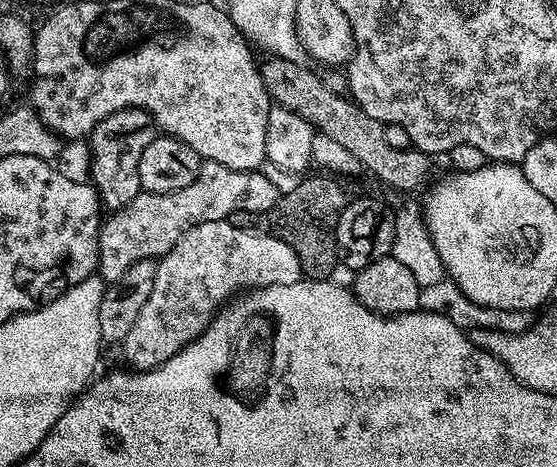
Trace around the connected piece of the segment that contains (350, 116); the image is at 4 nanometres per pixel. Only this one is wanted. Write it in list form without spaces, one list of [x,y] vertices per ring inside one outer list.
[[[270,56],[265,61],[260,64],[260,71],[272,100],[278,106],[305,117],[318,132],[344,146],[349,153],[357,157],[360,166],[383,181],[384,186],[408,193],[407,191],[413,191],[419,186],[422,188],[428,182],[430,156],[416,151],[415,148],[408,151],[393,149],[393,145],[386,140],[386,124],[377,121],[375,117],[370,117],[354,100],[337,95],[307,69],[307,66],[275,56]]]

